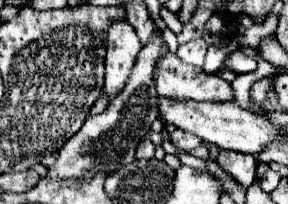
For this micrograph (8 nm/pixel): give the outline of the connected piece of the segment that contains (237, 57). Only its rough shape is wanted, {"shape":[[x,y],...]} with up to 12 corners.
{"shape":[[241,49],[227,55],[223,67],[235,73],[251,73],[257,61]]}

